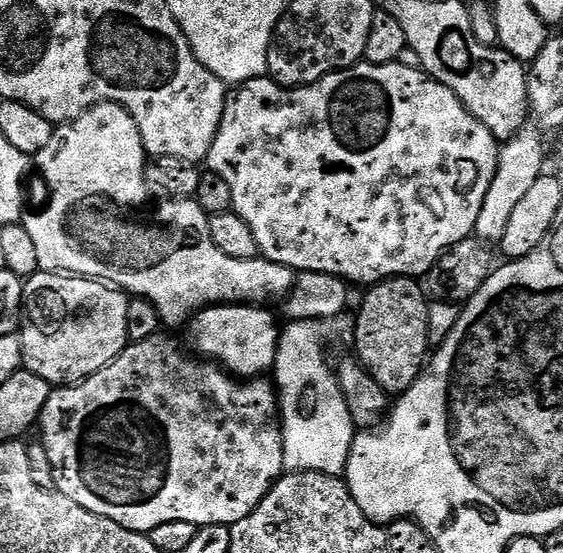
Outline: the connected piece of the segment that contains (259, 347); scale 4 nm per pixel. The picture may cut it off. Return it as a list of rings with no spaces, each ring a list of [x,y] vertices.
[[[213,304],[193,315],[190,330],[201,353],[221,364],[231,375],[249,380],[273,371],[280,322],[258,304]]]

